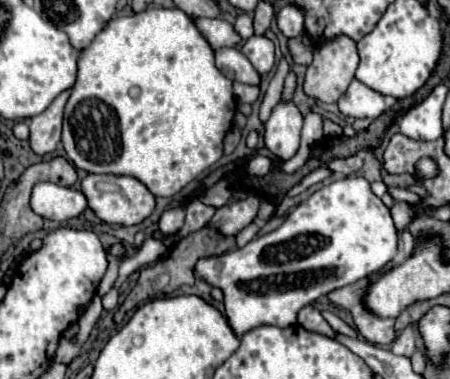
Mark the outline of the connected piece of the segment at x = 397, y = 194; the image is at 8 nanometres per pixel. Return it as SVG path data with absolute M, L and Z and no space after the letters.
M388 187L388 193L396 199L396 201L406 201L410 205L420 205L420 195L408 189L400 189L400 187Z

